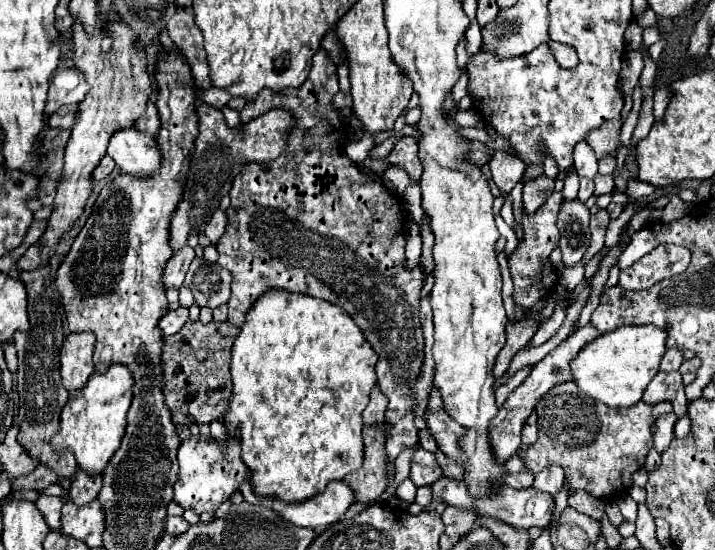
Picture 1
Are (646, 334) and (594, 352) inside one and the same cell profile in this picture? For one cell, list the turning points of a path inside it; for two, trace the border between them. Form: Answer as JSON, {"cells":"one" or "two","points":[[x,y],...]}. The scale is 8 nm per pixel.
{"cells":"one","points":[[627,356],[597,355]]}

